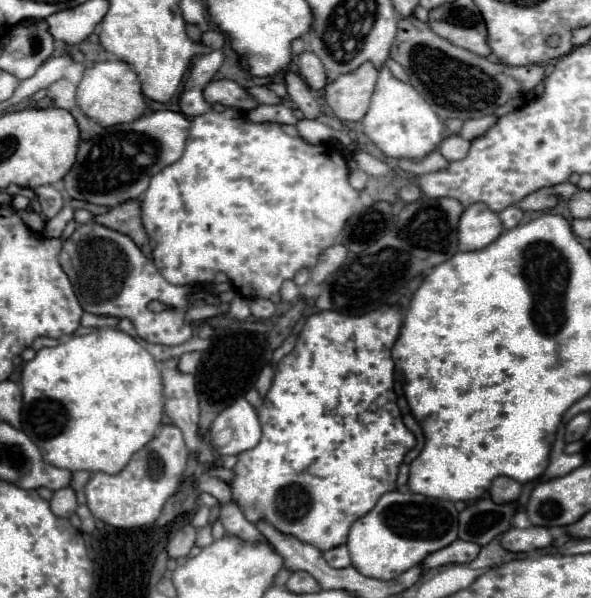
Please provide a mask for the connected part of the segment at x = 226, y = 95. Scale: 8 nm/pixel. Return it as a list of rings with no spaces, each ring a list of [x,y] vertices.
[[[212,80],[204,86],[202,94],[208,104],[224,104],[226,108],[238,108],[244,112],[258,106],[258,102],[232,80]]]

